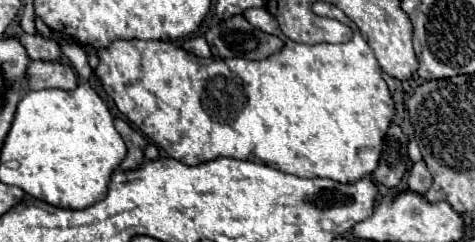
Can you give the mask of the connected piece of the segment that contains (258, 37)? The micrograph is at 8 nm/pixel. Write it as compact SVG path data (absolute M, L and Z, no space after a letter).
M232 16L218 22L206 32L204 38L216 58L240 56L248 60L264 60L284 48L284 42L278 36L260 32L242 16Z

